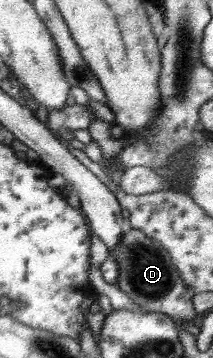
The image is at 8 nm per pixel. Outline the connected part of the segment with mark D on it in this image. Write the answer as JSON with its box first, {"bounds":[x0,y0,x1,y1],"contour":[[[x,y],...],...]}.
{"bounds":[112,228,197,322],"contour":[[[127,228],[120,238],[118,247],[114,249],[112,258],[118,264],[118,289],[144,312],[166,314],[173,319],[173,322],[192,322],[197,315],[193,304],[195,291],[186,287],[168,251],[160,242],[144,235],[144,231],[140,229]]]}

